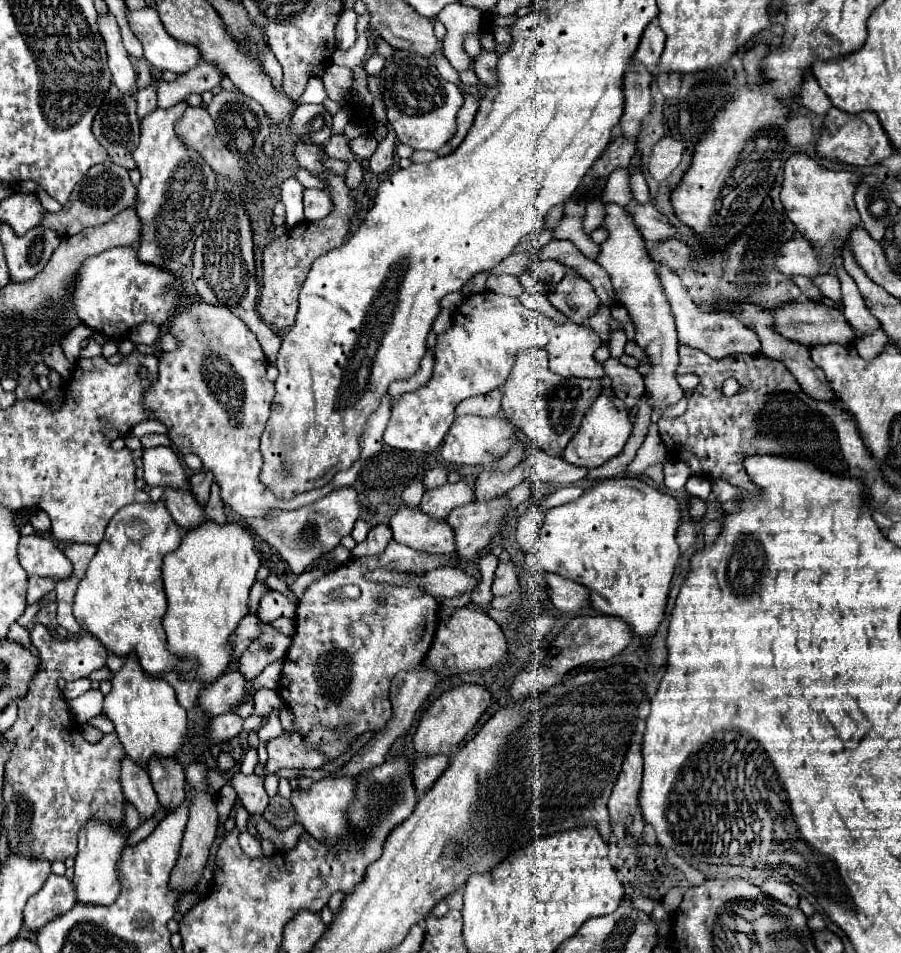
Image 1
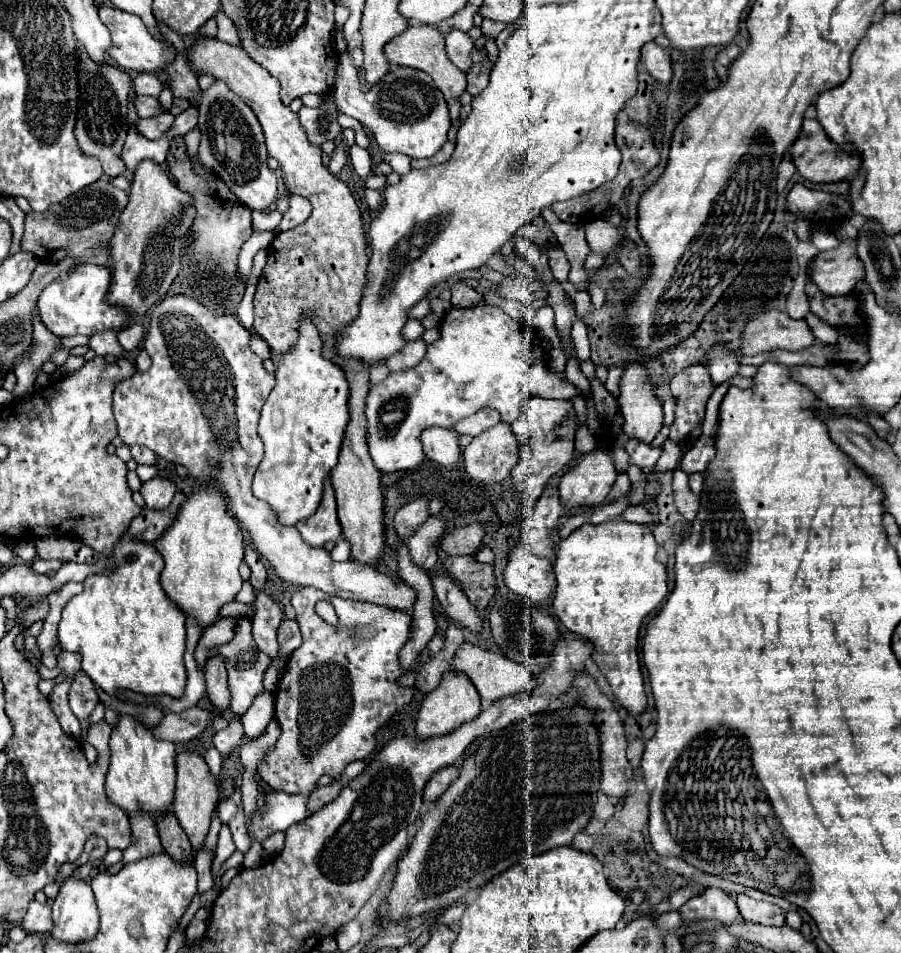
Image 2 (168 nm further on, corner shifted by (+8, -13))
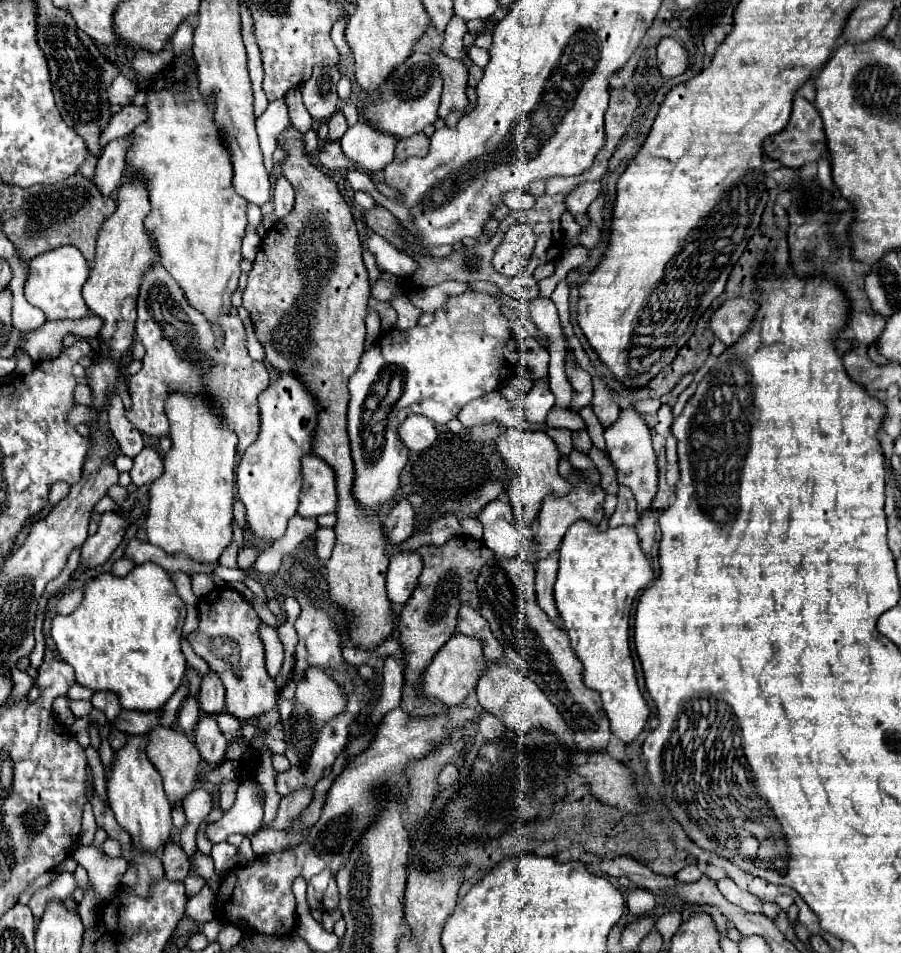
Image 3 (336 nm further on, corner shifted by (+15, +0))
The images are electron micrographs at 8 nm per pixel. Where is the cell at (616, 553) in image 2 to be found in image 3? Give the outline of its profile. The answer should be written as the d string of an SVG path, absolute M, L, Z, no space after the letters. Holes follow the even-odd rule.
M576 521L566 531L560 545L558 581L554 585L556 605L570 635L570 645L584 667L584 685L600 693L610 731L622 743L632 743L650 717L650 707L636 683L628 629L632 601L652 579L654 571L640 547L636 527L618 527L602 533L590 523Z

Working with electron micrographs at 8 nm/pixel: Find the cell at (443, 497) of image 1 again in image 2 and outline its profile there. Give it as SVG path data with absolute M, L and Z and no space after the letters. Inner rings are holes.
M429 516L413 534L407 538L409 552L413 556L413 562L425 570L435 568L437 564L437 542L443 538L447 528L445 518L441 516Z

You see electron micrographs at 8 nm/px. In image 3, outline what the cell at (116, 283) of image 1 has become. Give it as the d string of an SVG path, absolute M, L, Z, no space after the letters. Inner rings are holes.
M58 247L44 251L28 261L28 279L24 285L24 297L30 305L42 309L46 319L80 319L90 315L82 299L82 285L88 279L88 261L76 251L76 247Z

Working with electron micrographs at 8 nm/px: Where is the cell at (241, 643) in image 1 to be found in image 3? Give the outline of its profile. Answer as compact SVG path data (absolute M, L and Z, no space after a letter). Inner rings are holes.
M216 673L202 677L198 701L202 711L208 715L220 715L224 711L224 685L220 683Z

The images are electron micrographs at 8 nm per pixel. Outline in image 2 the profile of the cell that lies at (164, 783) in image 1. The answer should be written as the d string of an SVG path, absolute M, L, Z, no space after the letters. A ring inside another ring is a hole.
M173 812L157 814L157 832L159 832L161 844L169 856L179 858L179 860L185 860L185 858L191 860L193 858L191 846L187 844L187 836L185 836L183 828L179 826L177 818L173 816Z

